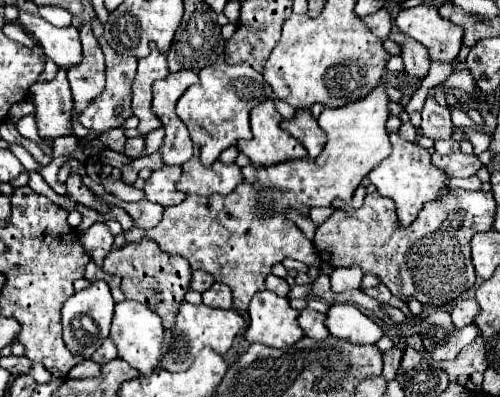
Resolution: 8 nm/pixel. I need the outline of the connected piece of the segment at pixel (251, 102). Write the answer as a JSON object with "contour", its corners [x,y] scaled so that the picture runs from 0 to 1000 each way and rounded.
{"contour":[[[494,156],[482,161],[426,161],[398,181],[398,207],[378,217],[354,257],[354,292],[378,322],[382,353],[402,368],[402,413],[426,413],[438,388],[466,368],[482,348],[502,348],[498,322],[498,282],[546,242],[542,217],[530,207],[526,186],[518,186]]]}

